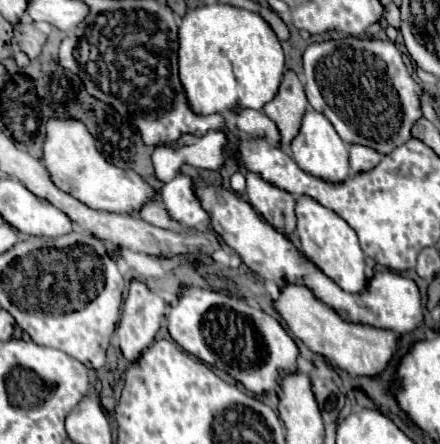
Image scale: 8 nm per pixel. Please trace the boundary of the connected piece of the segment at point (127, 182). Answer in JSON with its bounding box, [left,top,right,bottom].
[43,116,153,214]

